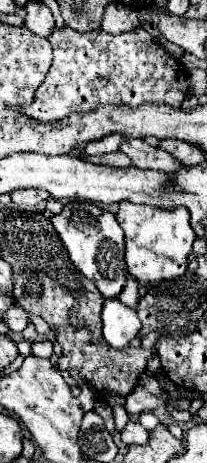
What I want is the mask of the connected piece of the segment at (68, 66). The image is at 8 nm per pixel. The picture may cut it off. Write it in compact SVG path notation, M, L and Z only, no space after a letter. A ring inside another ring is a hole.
M68 26L54 28L46 38L52 44L54 60L46 74L46 80L36 90L34 102L20 112L42 124L52 124L70 114L92 112L98 106L142 106L164 104L180 108L188 96L186 70L166 54L166 50L144 30L136 28L118 36L102 30L76 32Z

